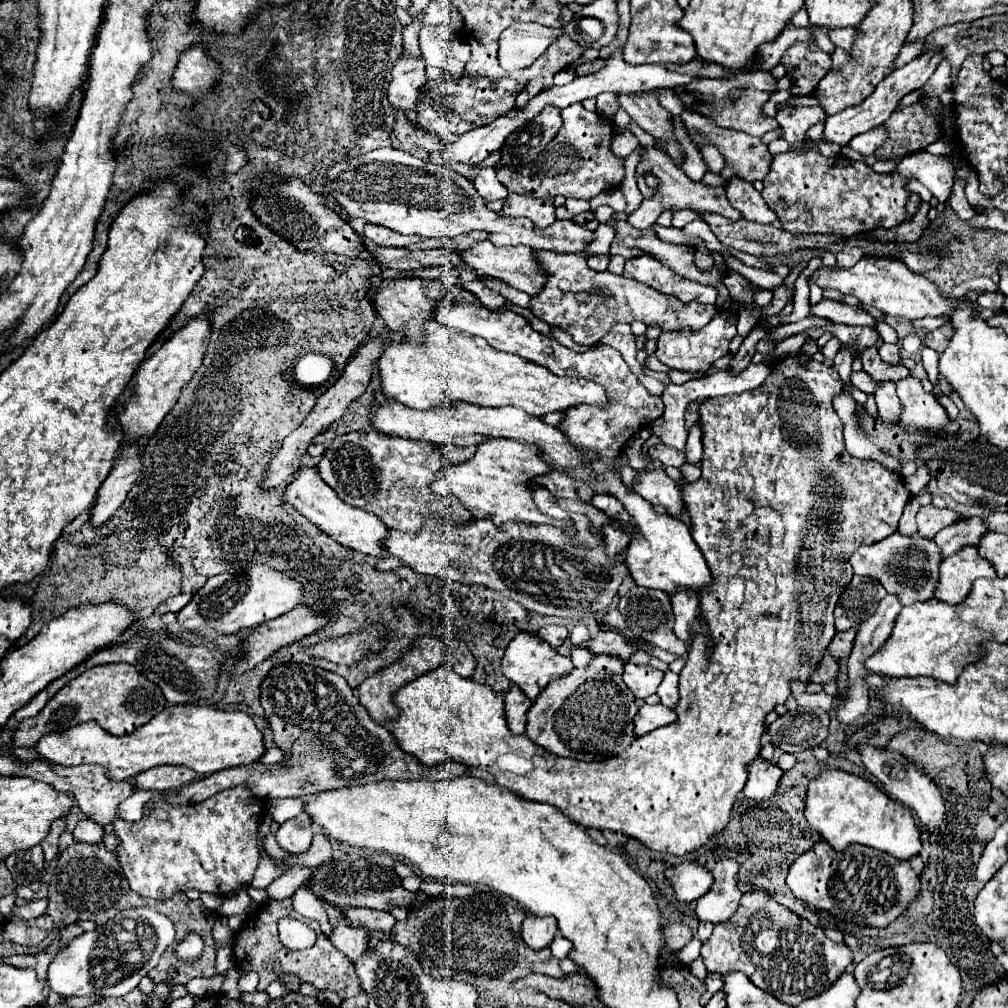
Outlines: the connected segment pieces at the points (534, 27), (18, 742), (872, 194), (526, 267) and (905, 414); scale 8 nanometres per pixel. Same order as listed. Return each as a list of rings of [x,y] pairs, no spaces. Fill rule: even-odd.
[[[533,22],[511,24],[499,36],[499,66],[507,72],[527,68],[563,34],[569,34],[569,24],[557,30]]]
[[[103,664],[87,668],[75,680],[69,680],[51,702],[35,716],[27,718],[15,730],[15,746],[35,746],[43,734],[63,732],[71,726],[97,720],[103,730],[115,736],[131,734],[153,716],[157,716],[167,706],[167,700],[157,684],[149,682],[143,674],[135,670],[131,664]]]
[[[803,142],[791,144],[789,152],[773,154],[769,174],[763,180],[765,188],[761,192],[763,200],[777,214],[783,230],[791,234],[839,234],[839,236],[855,236],[861,232],[871,232],[877,228],[895,228],[905,218],[905,204],[911,194],[907,188],[909,180],[901,178],[897,172],[893,174],[877,174],[873,168],[859,160],[849,160],[843,156],[825,158],[817,148],[805,148]]]
[[[489,240],[479,242],[473,250],[469,250],[467,254],[461,254],[463,262],[467,262],[467,266],[475,268],[479,274],[487,274],[493,278],[499,278],[503,282],[507,282],[509,286],[527,292],[529,296],[535,296],[541,292],[541,288],[547,282],[547,272],[539,266],[539,262],[533,256],[533,250],[527,246],[505,246],[505,248],[497,248],[493,246]]]
[[[907,376],[905,380],[899,380],[897,396],[903,408],[901,422],[909,432],[913,434],[919,434],[921,430],[937,432],[949,422],[949,416],[945,408],[939,404],[937,396],[925,392],[917,378]]]

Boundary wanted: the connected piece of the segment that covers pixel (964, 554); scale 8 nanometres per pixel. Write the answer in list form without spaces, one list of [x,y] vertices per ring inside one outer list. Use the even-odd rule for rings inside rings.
[[[965,546],[957,554],[941,562],[941,580],[935,598],[947,604],[959,604],[967,598],[971,584],[977,578],[995,578],[995,568],[991,562],[977,554],[975,546]]]

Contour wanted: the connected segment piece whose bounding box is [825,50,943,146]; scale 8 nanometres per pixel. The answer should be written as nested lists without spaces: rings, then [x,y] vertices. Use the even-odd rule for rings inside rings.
[[[929,50],[929,52],[921,54],[921,56],[917,56],[915,60],[907,62],[905,66],[897,68],[895,74],[891,74],[891,78],[887,78],[887,82],[881,82],[881,84],[875,88],[875,92],[873,92],[865,102],[861,102],[859,106],[851,106],[851,108],[847,108],[847,110],[841,110],[839,114],[829,116],[827,122],[825,122],[825,138],[827,138],[829,142],[837,142],[837,144],[845,146],[845,144],[851,142],[853,136],[863,134],[863,132],[869,132],[869,130],[877,128],[879,124],[883,124],[883,122],[897,110],[897,106],[899,106],[899,102],[903,100],[903,96],[907,96],[907,94],[911,94],[913,90],[919,90],[921,86],[927,84],[927,80],[931,78],[931,74],[935,72],[935,68],[939,66],[941,60],[943,60],[943,54],[941,54],[941,52]]]

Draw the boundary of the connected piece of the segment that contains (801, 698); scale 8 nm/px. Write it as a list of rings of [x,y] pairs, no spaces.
[[[825,692],[799,694],[799,696],[795,696],[795,700],[797,700],[799,706],[805,706],[805,708],[823,708],[825,712],[831,710],[831,702],[833,702],[833,698],[829,694],[825,694]]]

